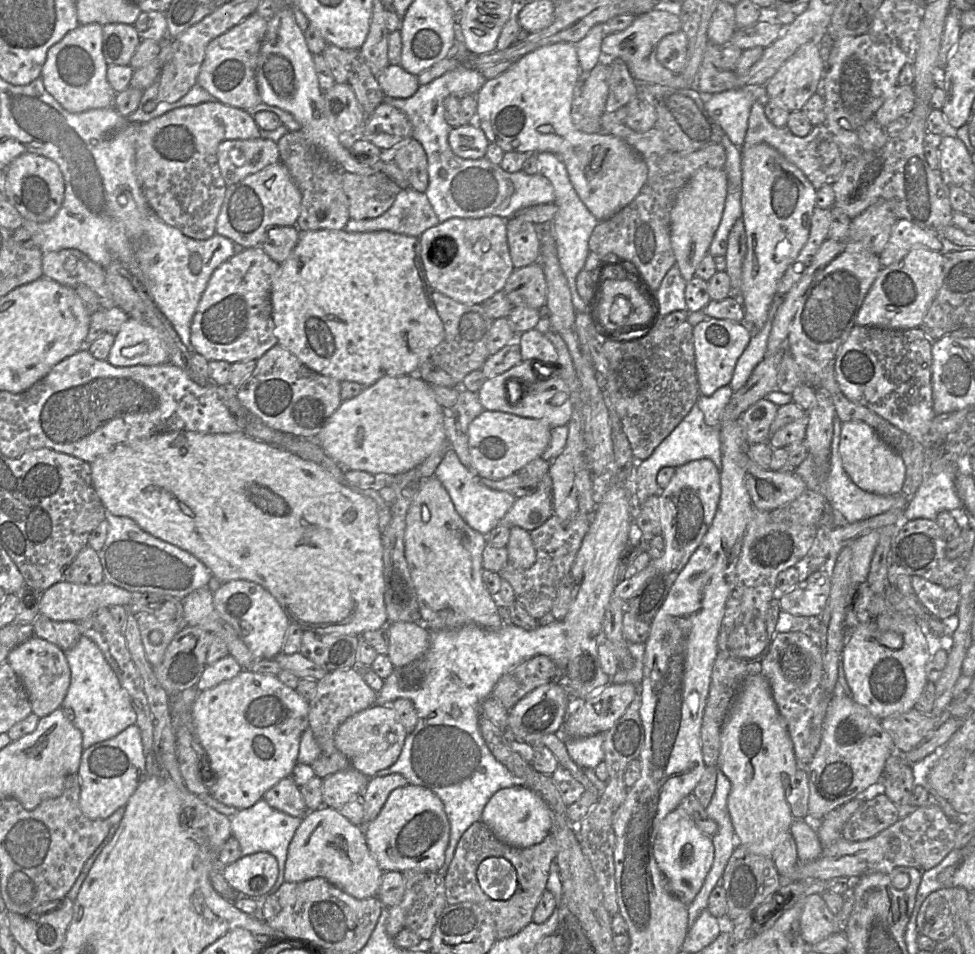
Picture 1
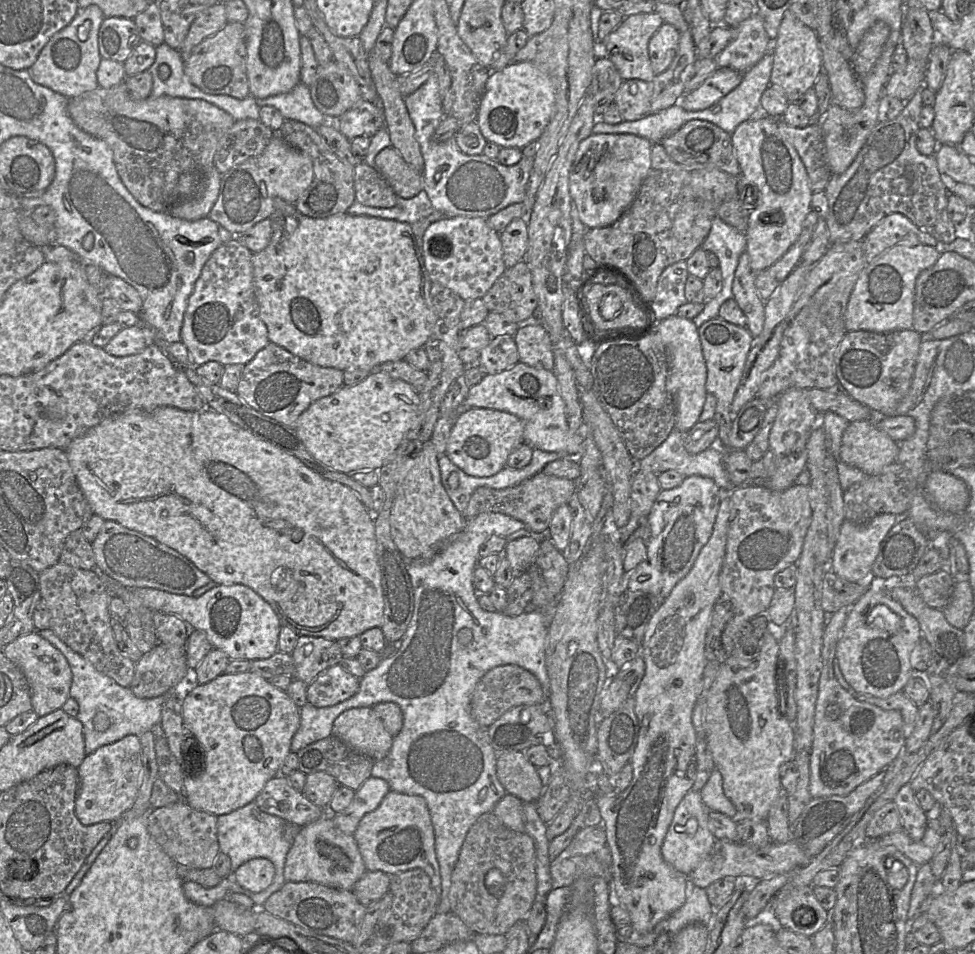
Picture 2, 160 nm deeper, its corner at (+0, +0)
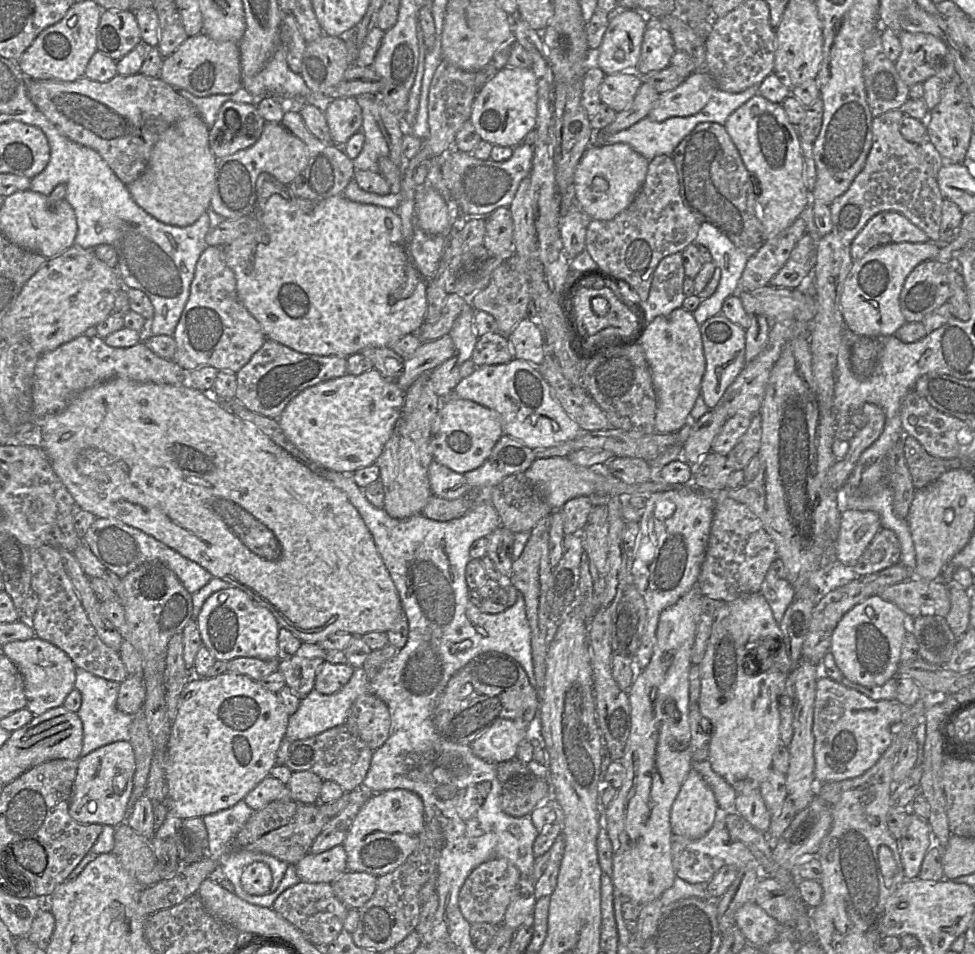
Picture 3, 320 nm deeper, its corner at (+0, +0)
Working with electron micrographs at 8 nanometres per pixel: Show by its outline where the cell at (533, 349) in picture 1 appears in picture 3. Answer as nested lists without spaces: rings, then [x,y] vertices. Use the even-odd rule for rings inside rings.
[[[529,319],[521,320],[506,335],[511,345],[513,357],[532,365],[540,365],[544,360],[544,333]]]

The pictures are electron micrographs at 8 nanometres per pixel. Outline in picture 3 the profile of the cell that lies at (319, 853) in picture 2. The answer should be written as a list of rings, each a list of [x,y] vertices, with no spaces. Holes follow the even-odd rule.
[[[342,844],[319,854],[308,853],[295,864],[301,881],[331,883],[347,871],[347,856]]]

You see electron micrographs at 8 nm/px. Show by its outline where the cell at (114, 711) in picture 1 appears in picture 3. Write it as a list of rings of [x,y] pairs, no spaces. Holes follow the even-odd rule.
[[[76,668],[74,688],[81,694],[81,706],[76,712],[82,722],[83,744],[81,756],[116,741],[129,741],[130,725],[135,715],[127,714],[117,708],[116,701],[120,683],[106,680]]]

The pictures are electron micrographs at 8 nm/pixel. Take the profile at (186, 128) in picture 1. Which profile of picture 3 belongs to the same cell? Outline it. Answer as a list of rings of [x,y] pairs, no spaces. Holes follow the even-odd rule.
[[[141,72],[134,75],[117,74],[107,82],[93,81],[85,76],[71,82],[27,79],[27,93],[38,110],[63,135],[98,152],[125,185],[136,180],[144,172],[152,148],[165,129],[182,119],[198,115],[196,108],[181,96],[177,89],[159,77],[147,77]]]

